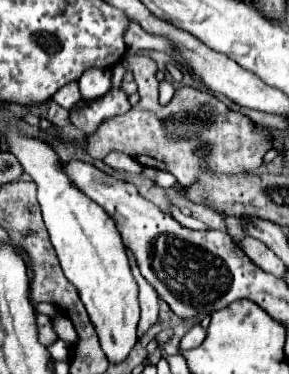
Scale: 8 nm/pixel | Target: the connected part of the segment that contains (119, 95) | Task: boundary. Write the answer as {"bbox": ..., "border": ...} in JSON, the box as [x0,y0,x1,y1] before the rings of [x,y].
{"bbox":[71,88,131,134],"border":[[[111,88],[103,98],[93,100],[89,106],[71,112],[71,122],[85,134],[93,134],[93,130],[97,130],[97,126],[101,126],[101,122],[125,114],[131,108],[131,104],[127,102],[127,94],[121,88]]]}

